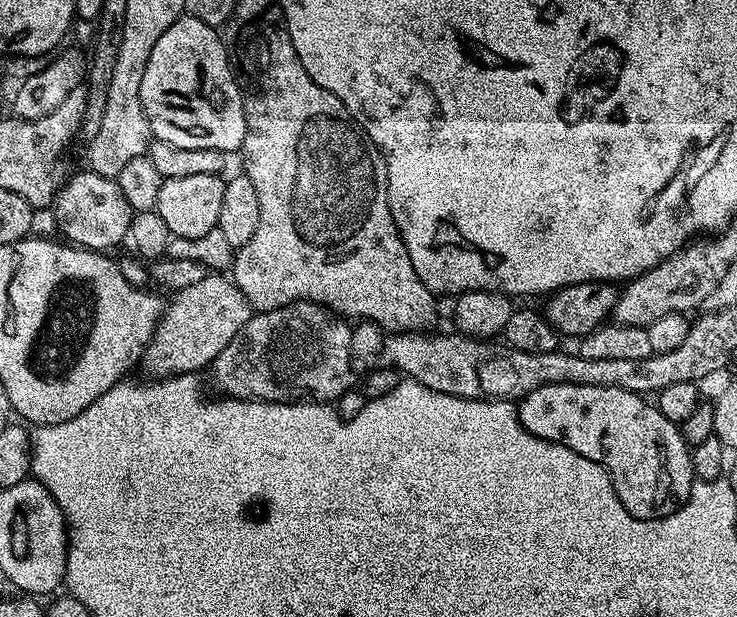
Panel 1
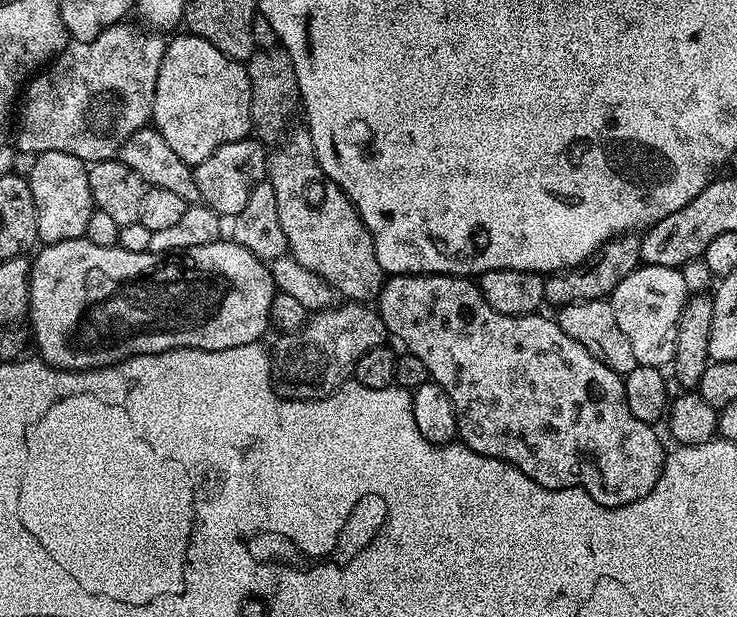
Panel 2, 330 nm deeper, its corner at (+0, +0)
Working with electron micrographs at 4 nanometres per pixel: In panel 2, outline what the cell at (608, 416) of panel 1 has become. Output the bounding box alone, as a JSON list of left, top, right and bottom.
[378,274,666,508]

